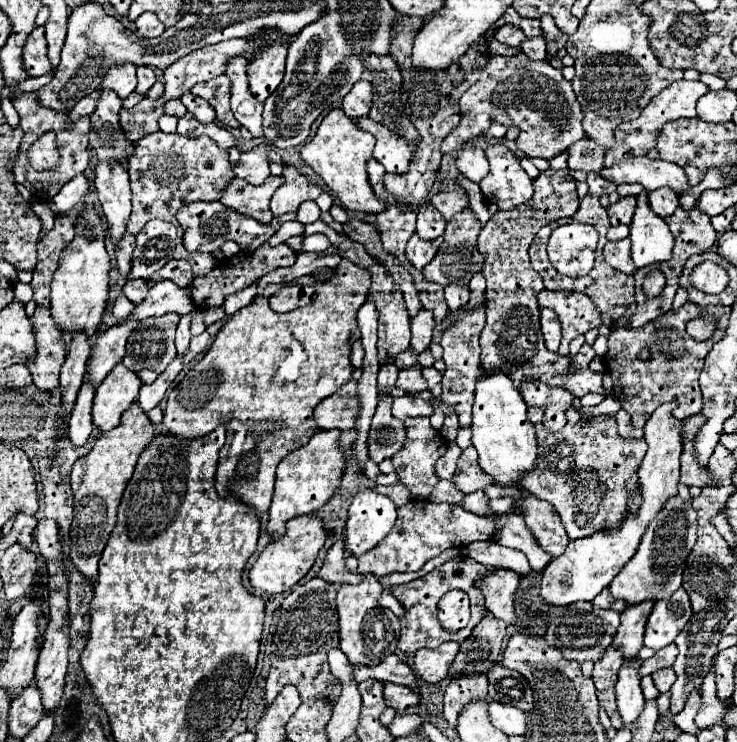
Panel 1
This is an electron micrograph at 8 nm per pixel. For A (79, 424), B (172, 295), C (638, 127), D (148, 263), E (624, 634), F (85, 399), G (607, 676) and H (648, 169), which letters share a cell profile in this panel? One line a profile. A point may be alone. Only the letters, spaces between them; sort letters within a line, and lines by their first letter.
A F
B
C
D
E
G
H

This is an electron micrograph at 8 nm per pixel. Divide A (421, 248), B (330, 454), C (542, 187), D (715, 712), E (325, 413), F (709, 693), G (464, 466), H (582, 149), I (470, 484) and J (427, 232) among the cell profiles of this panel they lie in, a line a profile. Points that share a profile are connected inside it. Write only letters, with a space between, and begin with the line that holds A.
A
B
C
D F
E
G I
H
J

